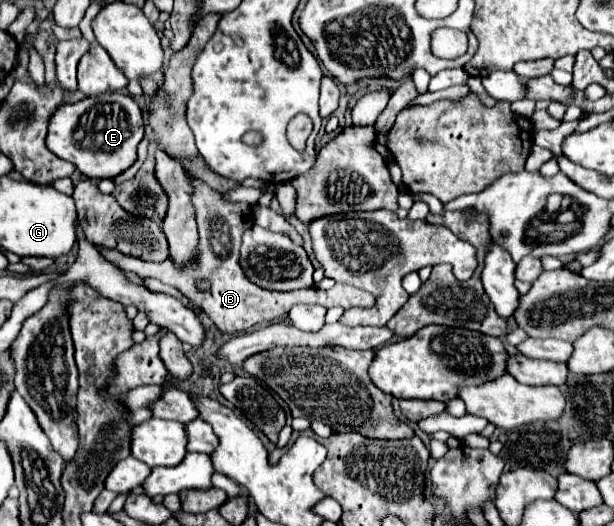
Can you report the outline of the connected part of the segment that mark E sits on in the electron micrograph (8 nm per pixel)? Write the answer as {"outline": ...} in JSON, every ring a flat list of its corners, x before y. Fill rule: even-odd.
{"outline":[[103,93,61,105,49,121,47,149,73,163,89,179,111,179,135,163,141,139,143,119,139,105,129,95]]}

